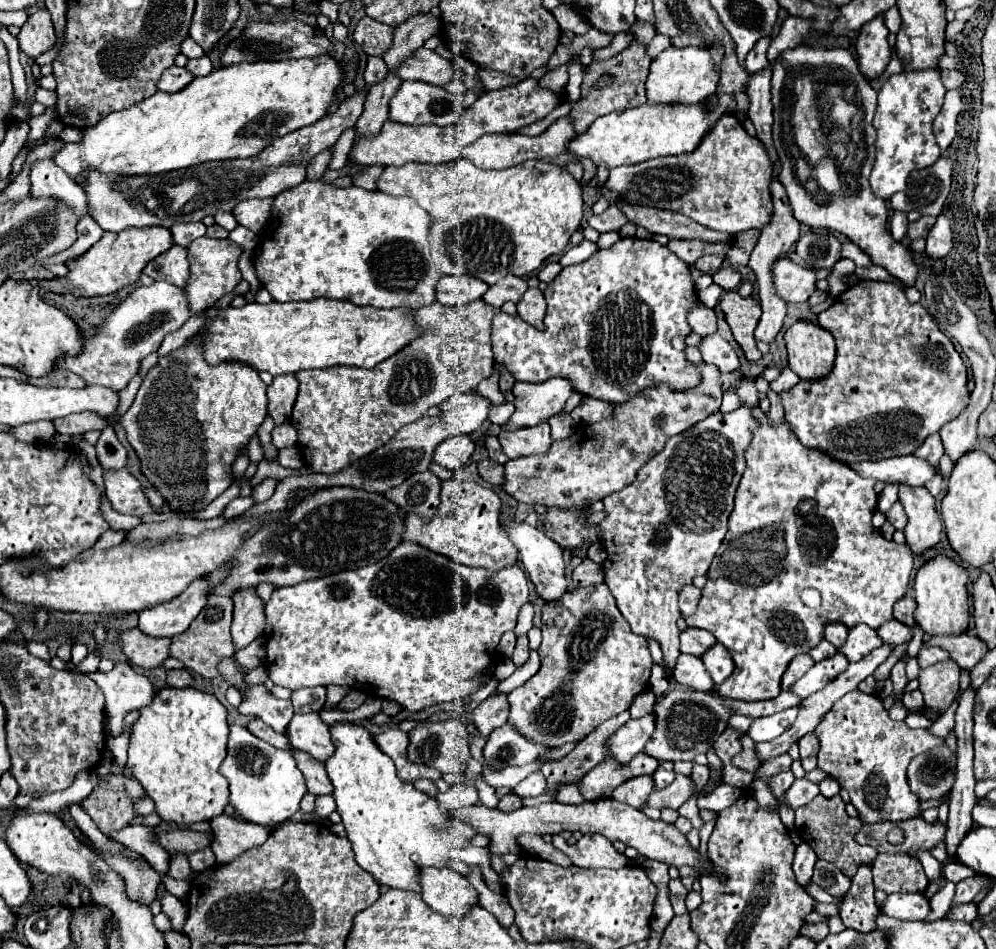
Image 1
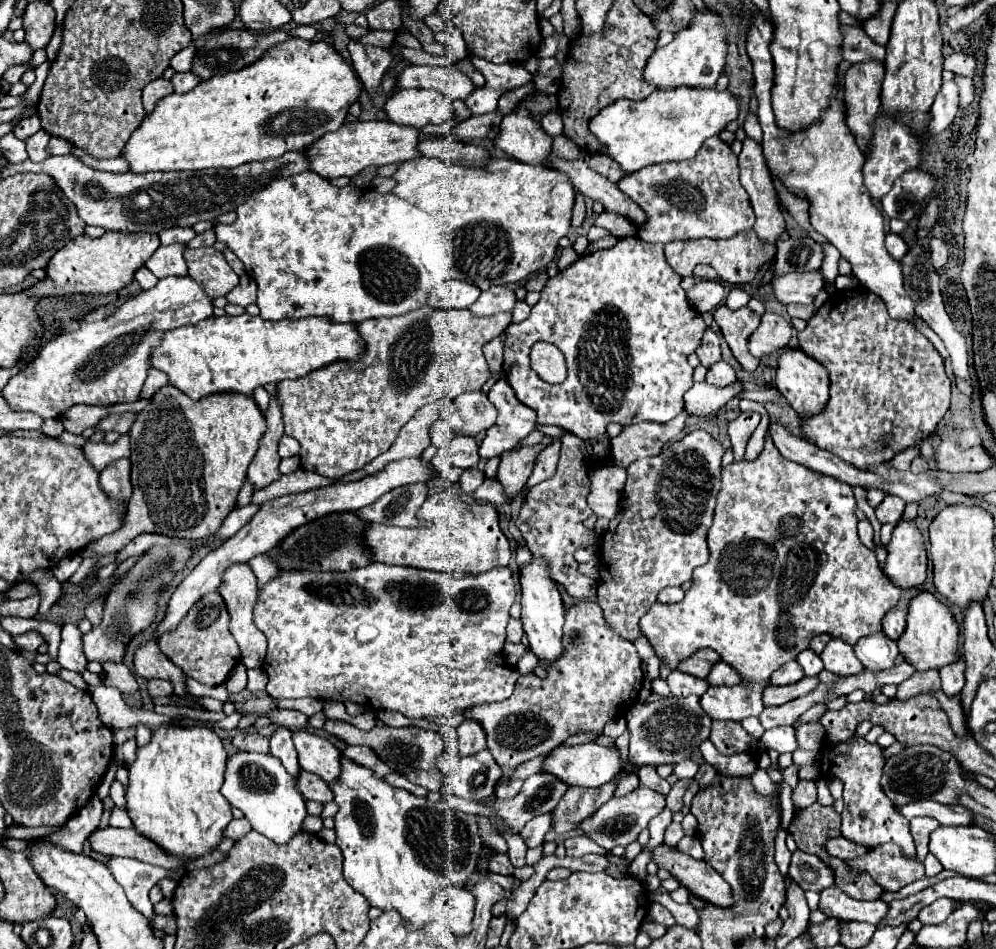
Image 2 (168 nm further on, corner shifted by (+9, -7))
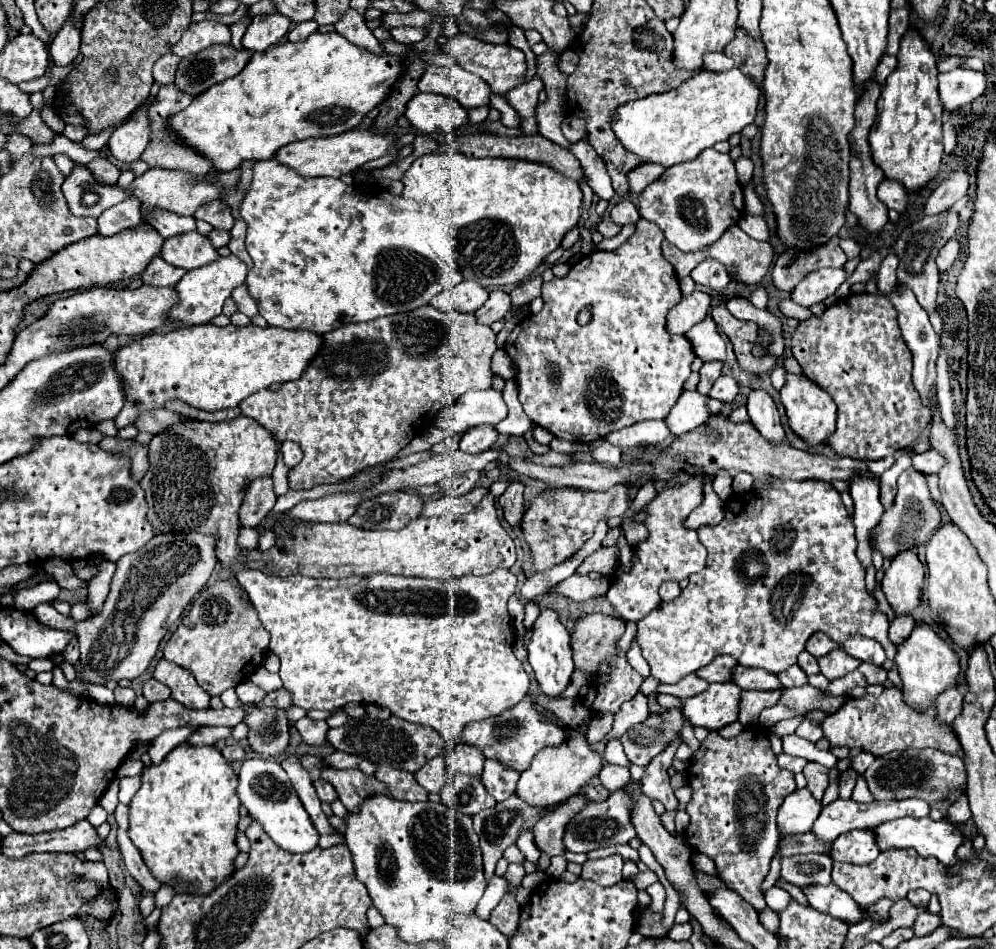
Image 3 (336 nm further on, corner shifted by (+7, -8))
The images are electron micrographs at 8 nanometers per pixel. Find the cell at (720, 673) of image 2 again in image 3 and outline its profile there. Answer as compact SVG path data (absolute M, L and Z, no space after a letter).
M736 666L732 676L734 676L734 684L738 684L742 690L778 690L778 688L782 688L782 684L778 684L778 676L766 672L764 668Z

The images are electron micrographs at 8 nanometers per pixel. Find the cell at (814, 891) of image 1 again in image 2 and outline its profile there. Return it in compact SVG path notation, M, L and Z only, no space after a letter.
M836 885L824 889L820 893L818 909L826 917L842 919L842 921L866 921L872 925L880 925L880 919L888 913L888 903L882 899L876 901L858 901L840 891Z

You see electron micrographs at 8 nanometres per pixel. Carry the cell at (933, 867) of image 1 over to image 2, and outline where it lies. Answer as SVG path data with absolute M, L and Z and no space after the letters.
M850 737L848 741L826 741L824 749L820 751L820 773L826 777L834 777L840 779L844 783L844 811L842 811L842 835L846 839L852 839L856 843L864 843L868 847L878 847L884 843L896 843L902 851L904 857L914 859L916 857L916 845L914 839L910 835L910 823L908 819L904 819L904 815L900 815L900 811L896 811L896 805L884 795L884 789L880 787L880 775L884 769L886 757L884 757L884 747L880 747L878 743L868 743L864 737Z

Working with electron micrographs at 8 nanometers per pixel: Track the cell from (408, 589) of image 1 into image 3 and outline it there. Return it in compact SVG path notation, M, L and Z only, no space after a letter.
M240 570L236 574L236 580L240 586L248 592L252 604L256 606L258 618L264 624L264 628L270 632L270 652L274 652L280 658L280 678L284 682L284 688L292 692L292 702L296 706L302 706L306 710L316 708L316 710L336 710L342 708L350 702L358 704L378 704L390 708L392 714L414 722L414 724L424 724L432 726L438 730L444 738L446 744L452 744L460 738L464 726L468 722L476 720L486 720L494 718L518 704L526 694L528 694L528 674L522 666L522 662L516 660L512 654L512 642L514 642L514 630L510 624L510 614L506 608L508 598L516 590L516 576L510 570L494 570L488 576L462 576L456 580L428 580L428 578L406 578L406 576L392 576L392 574L374 574L374 576L350 576L342 580L328 580L328 578L306 578L306 576L288 576L288 578L276 578L276 576L266 576L260 570Z

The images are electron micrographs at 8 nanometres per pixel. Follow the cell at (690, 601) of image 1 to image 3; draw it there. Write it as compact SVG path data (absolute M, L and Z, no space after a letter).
M668 580L668 582L662 584L662 588L660 588L660 598L662 598L662 602L674 600L678 594L680 594L680 586L678 586L678 582L674 582L674 580Z

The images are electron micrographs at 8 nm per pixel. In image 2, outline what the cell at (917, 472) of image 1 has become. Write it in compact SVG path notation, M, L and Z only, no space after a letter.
M770 423L768 433L772 435L778 451L790 461L796 461L812 471L836 477L838 481L844 481L852 487L856 487L856 485L864 487L864 489L878 489L880 487L880 475L866 471L866 469L856 469L854 465L844 463L836 455L832 455L824 449L818 449L816 445L806 443L800 437L790 435L782 425Z

